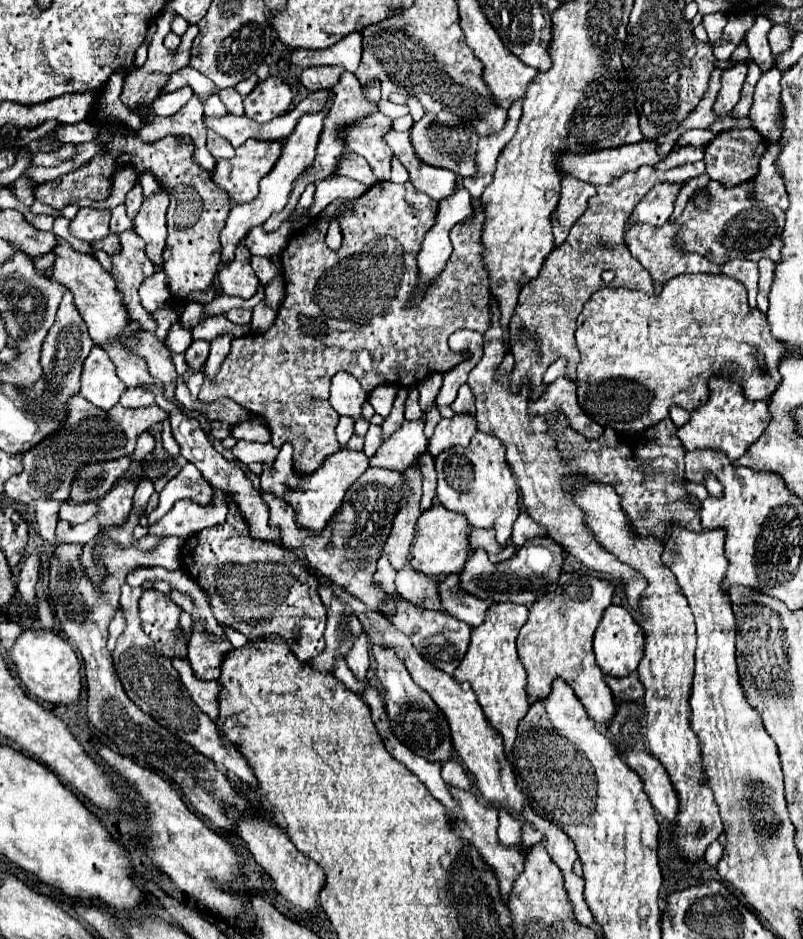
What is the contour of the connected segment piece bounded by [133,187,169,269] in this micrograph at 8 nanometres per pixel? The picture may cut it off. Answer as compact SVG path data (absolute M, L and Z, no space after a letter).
M161 187L153 195L145 197L145 201L133 221L137 235L147 243L145 251L157 269L163 263L161 253L165 247L165 239L167 239L167 225L165 225L167 205L169 205L169 193L165 187Z

